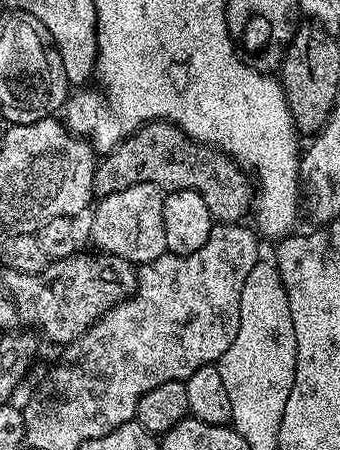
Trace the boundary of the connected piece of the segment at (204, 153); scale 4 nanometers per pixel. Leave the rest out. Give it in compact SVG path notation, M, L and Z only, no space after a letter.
M157 121L149 122L139 127L134 134L123 139L114 150L104 153L98 159L93 176L93 188L99 198L109 196L115 190L129 188L133 184L153 184L164 191L192 190L205 200L212 219L219 224L239 224L243 218L252 213L253 210L253 182L248 171L242 166L231 161L227 154L218 153L213 146L204 146L201 142L195 142L187 137L187 133L177 128L171 122Z

